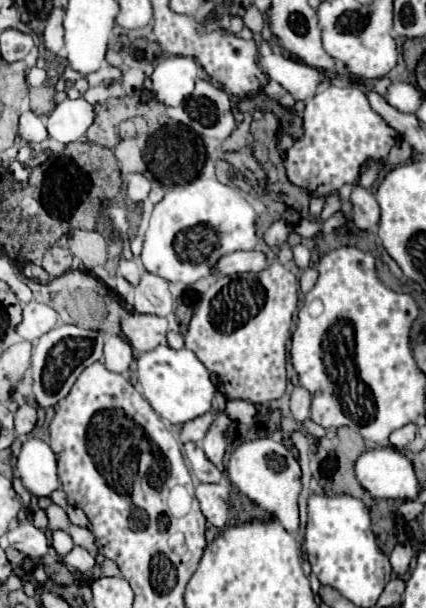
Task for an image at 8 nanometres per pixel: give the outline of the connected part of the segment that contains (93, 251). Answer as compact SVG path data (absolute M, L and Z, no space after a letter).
M76 228L76 230L70 230L66 234L66 238L68 238L70 252L84 262L86 270L92 270L94 266L106 262L108 242L96 230L88 232L88 230L78 230Z

